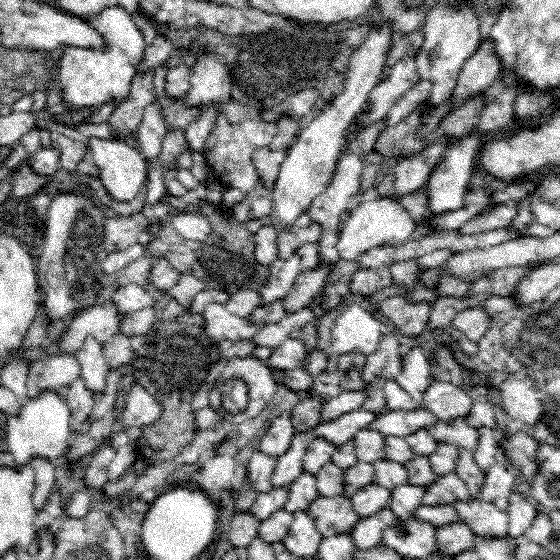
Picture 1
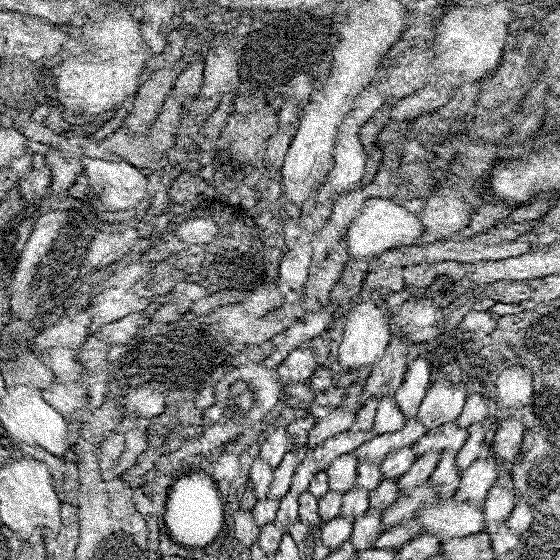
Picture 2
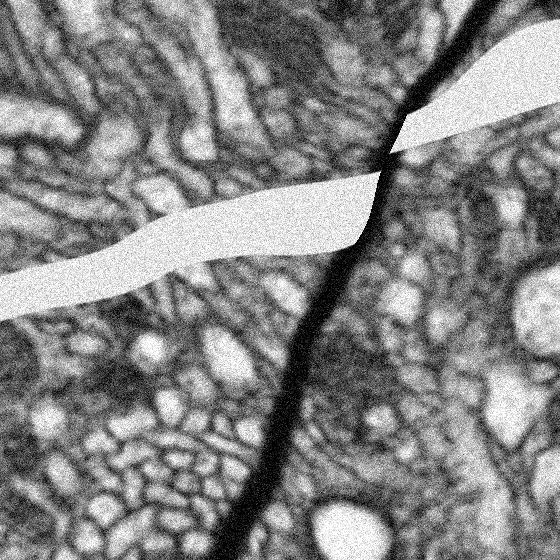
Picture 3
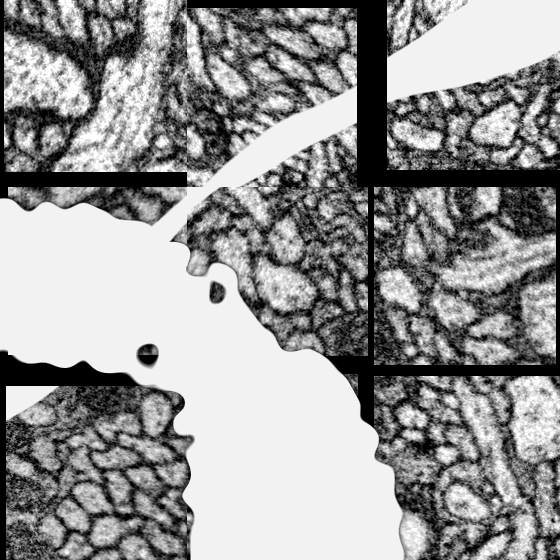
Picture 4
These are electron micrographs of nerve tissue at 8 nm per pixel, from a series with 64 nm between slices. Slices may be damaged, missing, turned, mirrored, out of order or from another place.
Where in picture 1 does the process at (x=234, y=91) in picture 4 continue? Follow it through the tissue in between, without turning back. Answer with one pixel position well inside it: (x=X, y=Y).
(x=269, y=165)

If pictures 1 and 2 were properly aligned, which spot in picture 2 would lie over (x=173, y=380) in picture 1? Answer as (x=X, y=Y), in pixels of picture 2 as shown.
(x=170, y=381)

